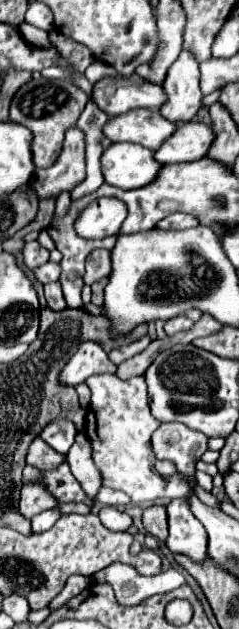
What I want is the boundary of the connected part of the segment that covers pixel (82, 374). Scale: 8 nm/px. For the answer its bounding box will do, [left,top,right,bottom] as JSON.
[59,342,117,386]

